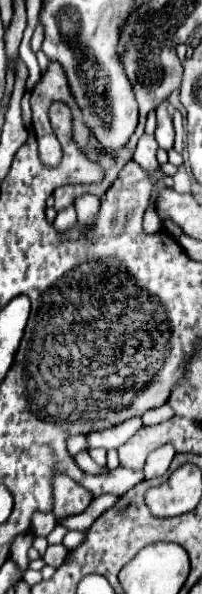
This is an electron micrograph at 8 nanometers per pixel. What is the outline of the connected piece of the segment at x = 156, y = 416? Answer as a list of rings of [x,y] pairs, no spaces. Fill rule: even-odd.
[[[164,404],[164,406],[160,406],[160,408],[148,410],[148,412],[142,416],[142,422],[144,422],[144,424],[158,424],[158,422],[168,420],[170,416],[172,416],[172,412],[170,412],[168,404]]]

